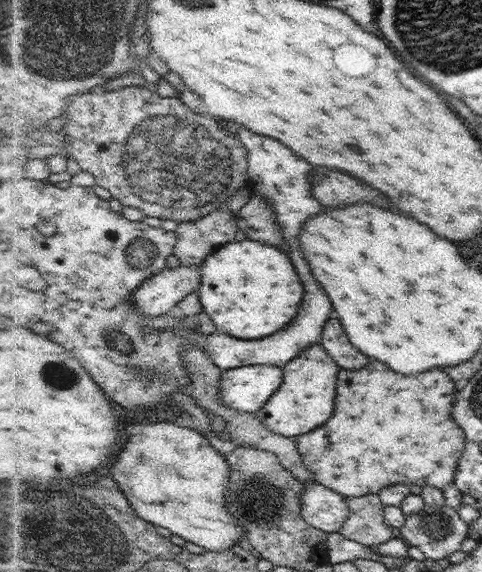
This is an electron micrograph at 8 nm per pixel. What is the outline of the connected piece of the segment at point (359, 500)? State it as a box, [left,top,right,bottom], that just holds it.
[341,494,394,548]

